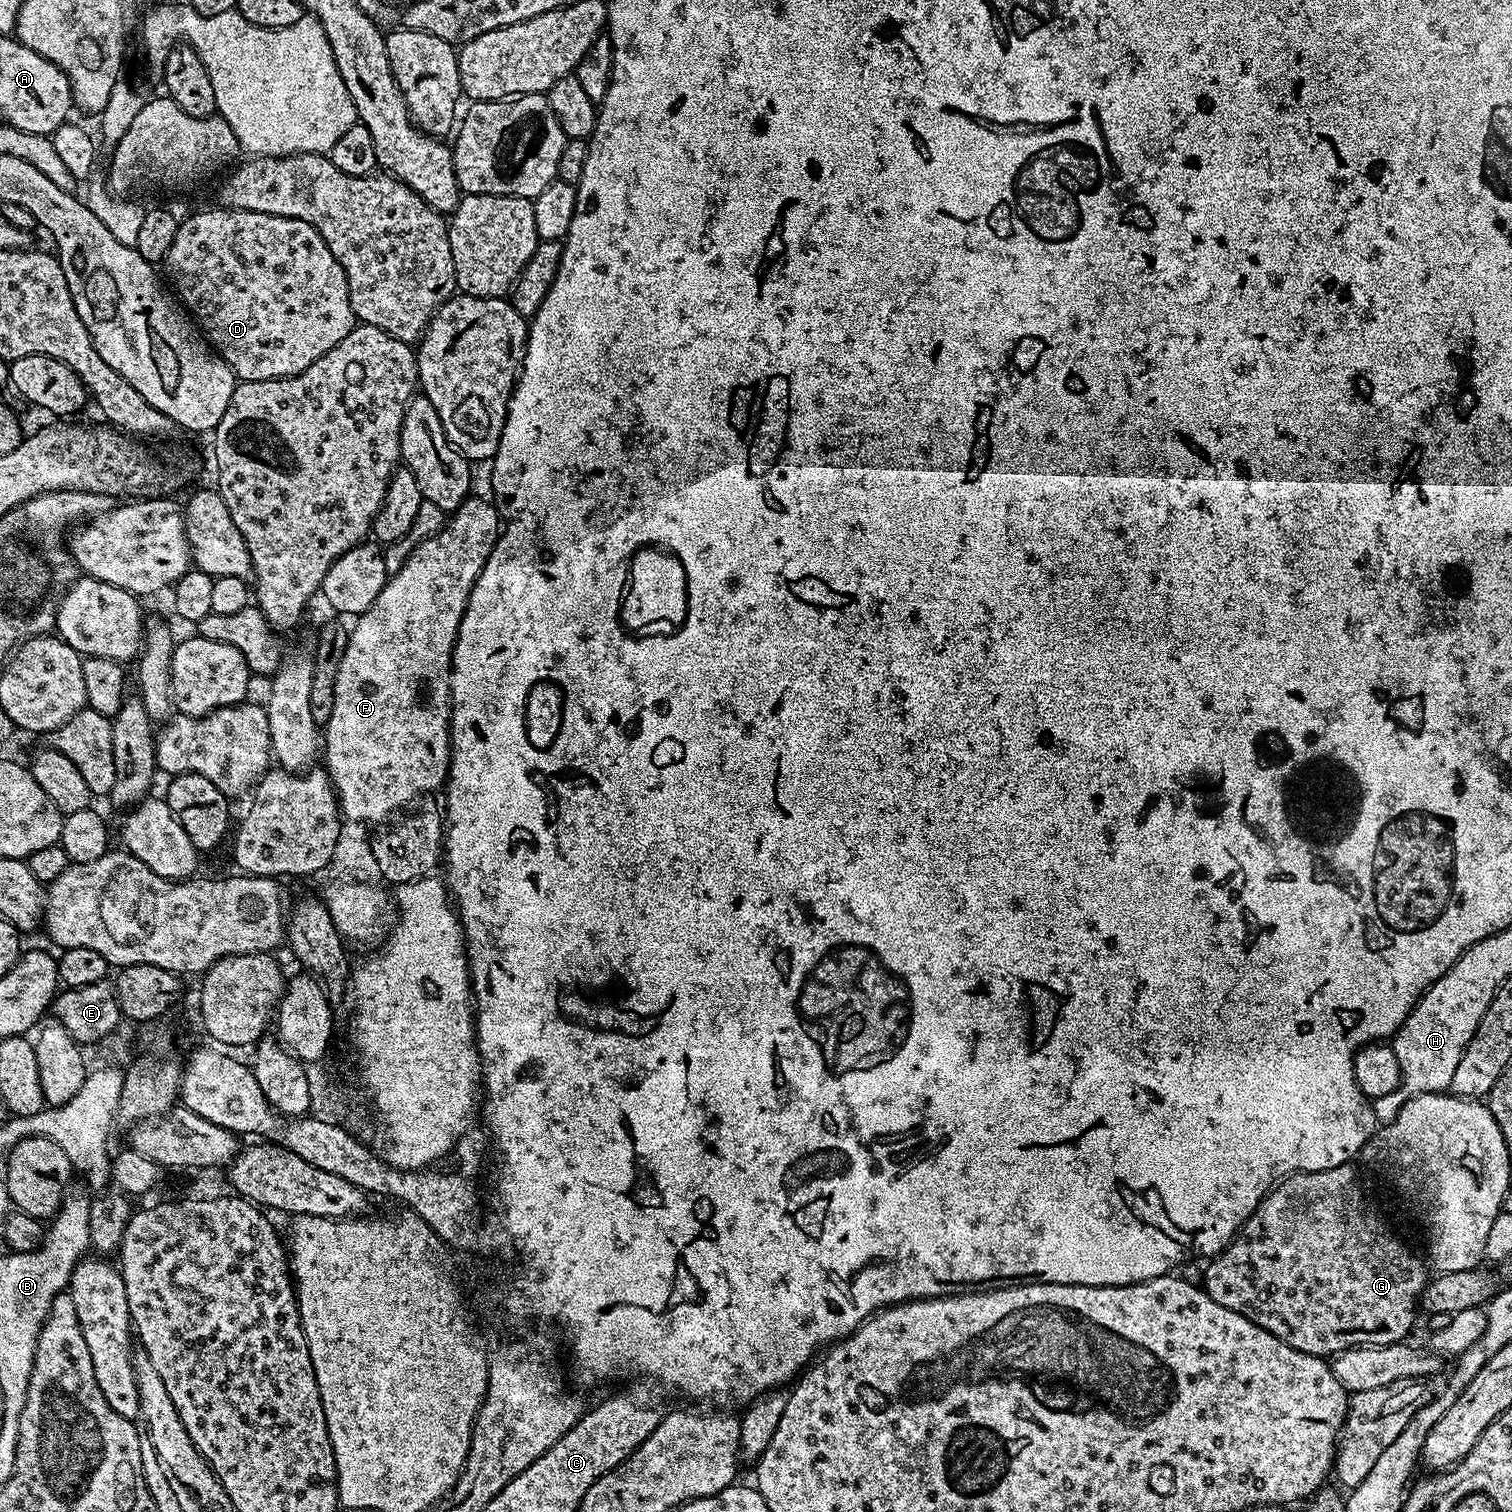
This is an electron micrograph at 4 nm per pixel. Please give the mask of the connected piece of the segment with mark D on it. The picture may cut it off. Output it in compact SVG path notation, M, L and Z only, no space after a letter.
M215 207L180 220L178 234L162 261L172 279L171 291L203 329L204 339L232 367L237 381L297 376L322 354L334 350L358 323L350 306L346 274L314 226L274 214Z

